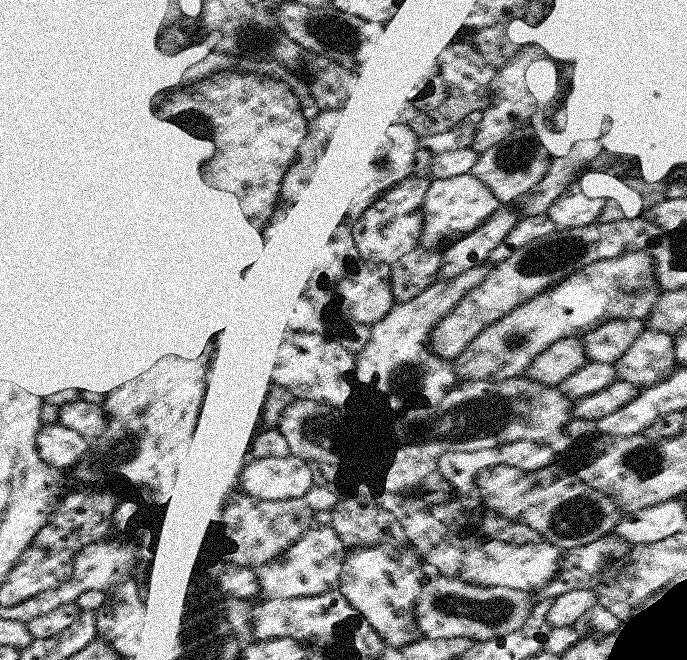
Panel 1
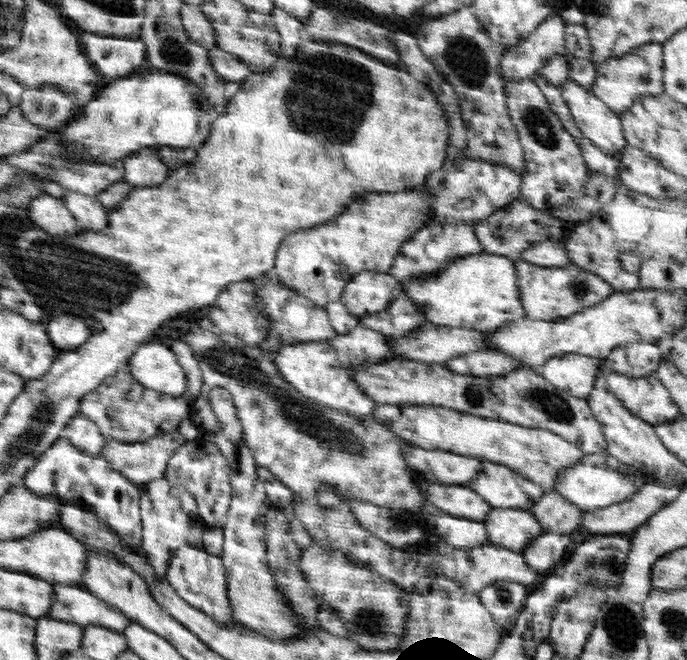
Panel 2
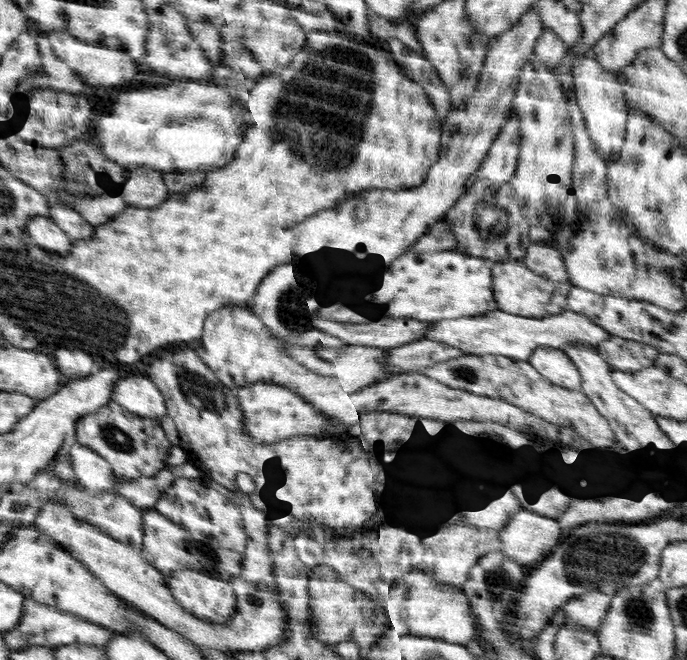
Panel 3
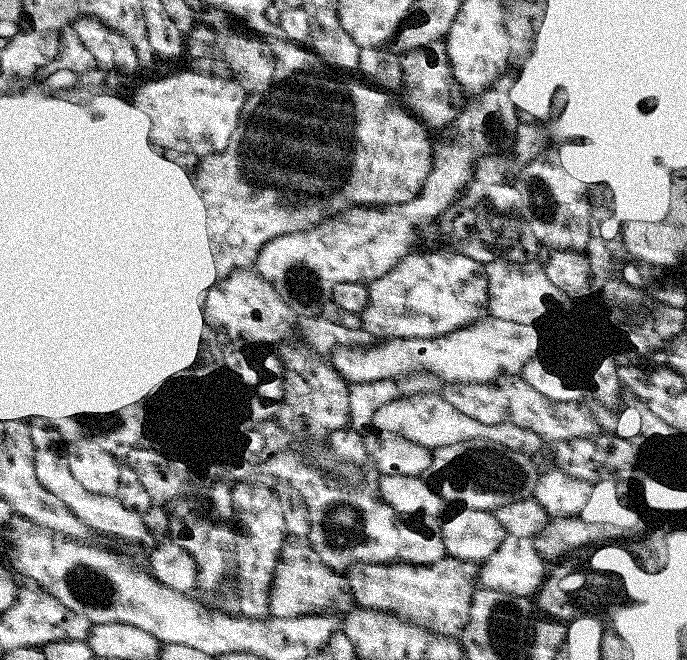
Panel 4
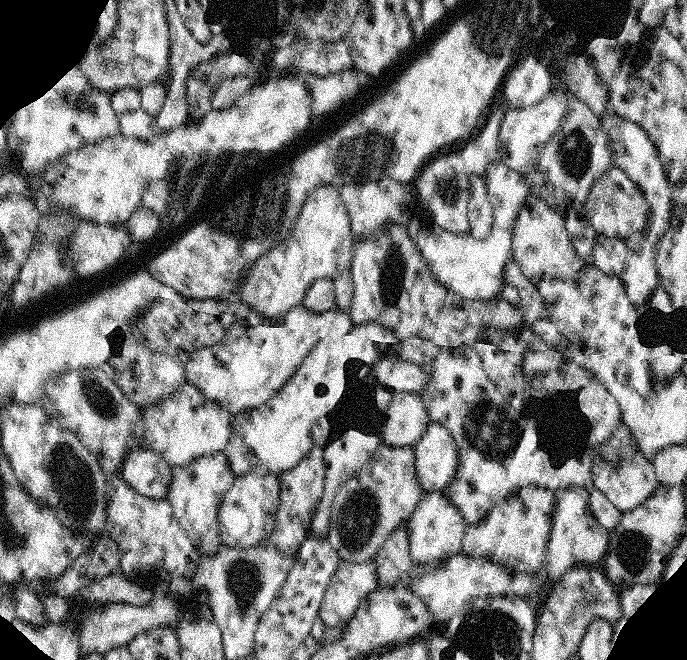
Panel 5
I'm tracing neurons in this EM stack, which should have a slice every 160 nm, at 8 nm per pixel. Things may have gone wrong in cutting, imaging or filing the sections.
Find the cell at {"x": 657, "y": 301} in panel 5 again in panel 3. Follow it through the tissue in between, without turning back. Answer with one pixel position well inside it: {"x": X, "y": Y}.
{"x": 208, "y": 597}

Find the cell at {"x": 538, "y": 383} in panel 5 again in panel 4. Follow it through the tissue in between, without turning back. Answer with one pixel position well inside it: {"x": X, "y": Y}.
{"x": 304, "y": 585}

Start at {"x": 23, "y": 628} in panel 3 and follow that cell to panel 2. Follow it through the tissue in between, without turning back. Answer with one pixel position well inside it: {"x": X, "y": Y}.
{"x": 74, "y": 604}

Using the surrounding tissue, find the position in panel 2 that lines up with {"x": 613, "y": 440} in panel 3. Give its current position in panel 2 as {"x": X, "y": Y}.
{"x": 600, "y": 445}

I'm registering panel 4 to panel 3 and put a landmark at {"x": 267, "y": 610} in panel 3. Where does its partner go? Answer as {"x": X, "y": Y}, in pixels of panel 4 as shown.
{"x": 252, "y": 574}

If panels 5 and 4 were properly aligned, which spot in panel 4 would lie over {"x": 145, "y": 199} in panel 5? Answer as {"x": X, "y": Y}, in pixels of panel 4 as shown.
{"x": 344, "y": 60}

